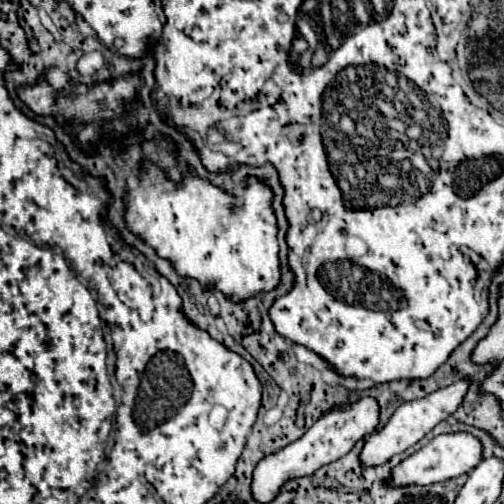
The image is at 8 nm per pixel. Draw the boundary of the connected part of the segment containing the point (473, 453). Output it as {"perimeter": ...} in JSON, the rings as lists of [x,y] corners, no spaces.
{"perimeter":[[[452,433],[452,435],[438,435],[428,445],[424,445],[414,455],[406,457],[392,469],[388,487],[412,487],[412,485],[430,485],[442,483],[458,475],[466,475],[482,461],[482,445],[470,433]]]}

